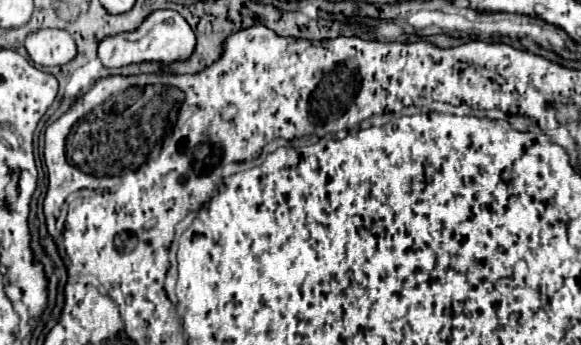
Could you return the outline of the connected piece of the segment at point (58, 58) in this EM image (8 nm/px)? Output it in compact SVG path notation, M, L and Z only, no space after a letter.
M40 29L26 39L26 51L36 65L66 65L76 57L76 43L64 29Z

